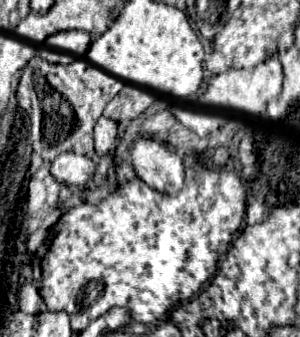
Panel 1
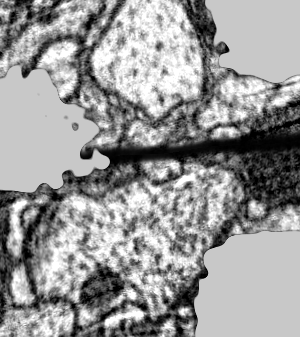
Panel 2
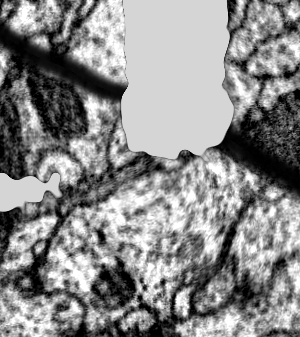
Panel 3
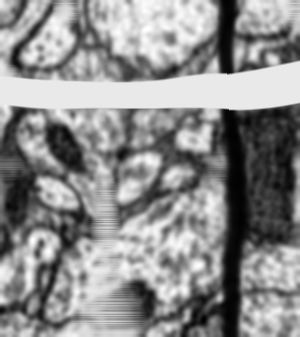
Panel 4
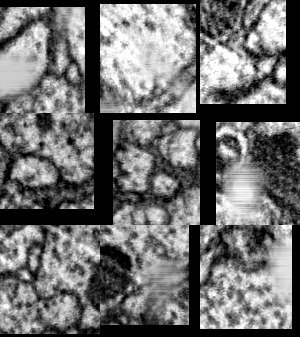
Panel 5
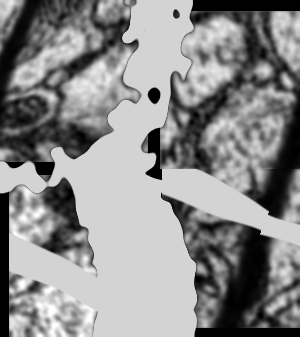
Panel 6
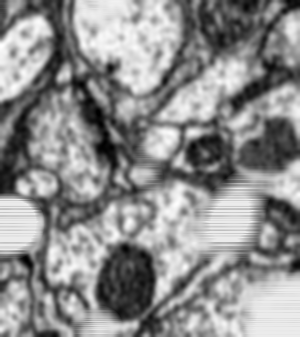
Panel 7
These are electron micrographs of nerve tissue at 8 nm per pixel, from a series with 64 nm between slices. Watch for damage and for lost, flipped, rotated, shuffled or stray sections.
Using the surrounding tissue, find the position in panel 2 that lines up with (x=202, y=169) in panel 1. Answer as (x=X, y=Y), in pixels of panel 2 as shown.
(x=202, y=166)

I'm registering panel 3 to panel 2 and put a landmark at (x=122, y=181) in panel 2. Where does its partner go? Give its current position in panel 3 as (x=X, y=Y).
(x=127, y=180)

